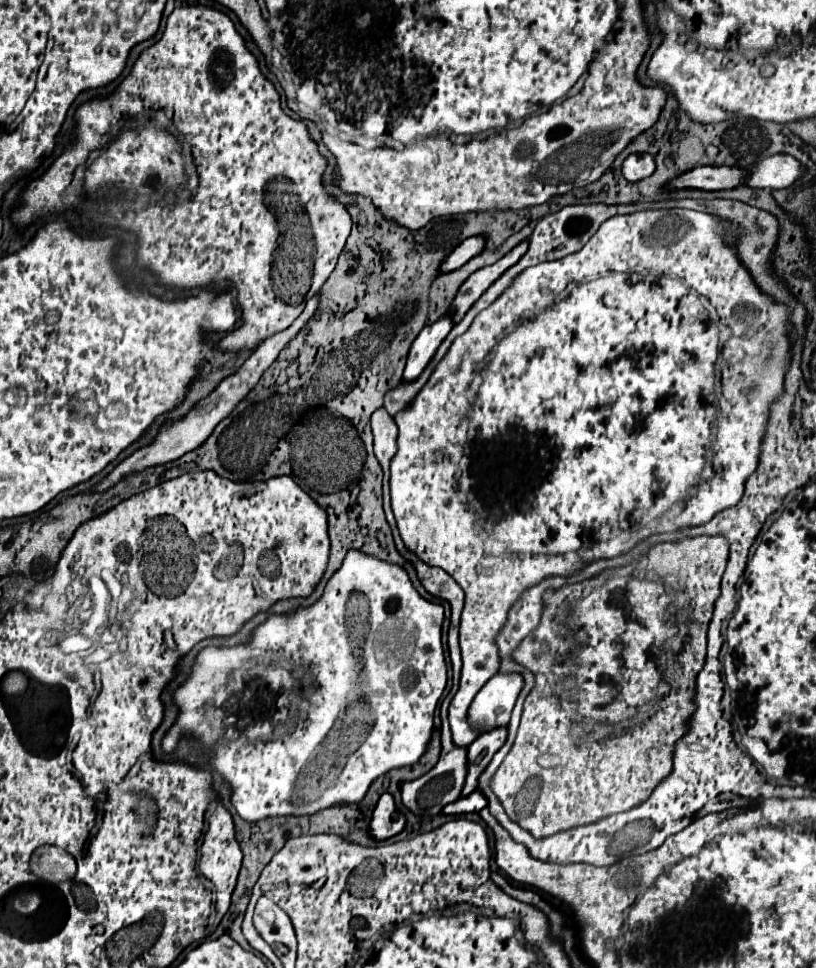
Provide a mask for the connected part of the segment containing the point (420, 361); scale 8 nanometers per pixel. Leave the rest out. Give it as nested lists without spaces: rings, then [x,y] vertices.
[[[442,316],[438,322],[422,328],[422,332],[412,342],[410,352],[408,352],[408,362],[406,362],[404,376],[402,376],[404,382],[414,382],[424,372],[424,368],[428,366],[428,362],[432,360],[432,356],[436,354],[438,346],[444,342],[452,326],[454,324],[450,322],[450,318]]]

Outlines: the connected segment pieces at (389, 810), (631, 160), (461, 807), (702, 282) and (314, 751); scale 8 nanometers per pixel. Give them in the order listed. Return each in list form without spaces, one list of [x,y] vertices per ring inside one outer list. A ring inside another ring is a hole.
[[[386,792],[380,796],[380,800],[374,806],[372,812],[372,820],[368,824],[368,832],[374,840],[386,840],[396,836],[398,832],[402,832],[406,820],[404,814],[398,812],[398,808],[394,806],[394,798]]]
[[[650,154],[628,156],[622,164],[622,174],[628,182],[640,182],[654,172],[654,158]]]
[[[476,790],[466,798],[460,798],[448,806],[444,806],[442,814],[468,814],[468,812],[480,812],[486,806],[486,798]]]
[[[674,208],[674,210],[644,210],[644,212],[626,214],[626,216],[614,216],[614,218],[606,220],[606,222],[598,228],[598,232],[590,238],[590,242],[588,242],[582,250],[576,252],[576,254],[570,254],[562,259],[554,260],[554,262],[542,262],[542,264],[538,264],[538,266],[534,266],[534,268],[530,268],[530,270],[524,270],[524,272],[514,280],[514,284],[502,294],[502,298],[498,298],[494,304],[490,304],[486,310],[482,310],[482,312],[474,318],[472,326],[470,326],[462,336],[458,336],[458,338],[454,340],[454,344],[450,346],[448,354],[446,354],[444,360],[438,364],[440,368],[436,368],[436,370],[432,372],[430,380],[428,380],[426,386],[420,390],[420,394],[414,398],[414,402],[412,402],[406,410],[402,410],[402,412],[398,414],[398,418],[394,418],[396,424],[398,424],[400,434],[398,434],[398,452],[396,452],[396,456],[392,458],[392,464],[390,464],[390,470],[392,470],[392,476],[390,476],[390,492],[392,492],[392,512],[394,512],[394,516],[396,516],[398,530],[400,530],[400,536],[402,536],[402,540],[404,540],[404,546],[406,546],[410,552],[414,552],[424,564],[428,564],[428,566],[438,566],[438,568],[442,568],[444,572],[448,572],[448,574],[460,584],[460,588],[462,588],[464,594],[466,594],[466,604],[464,604],[464,612],[462,612],[462,620],[460,620],[460,638],[458,638],[458,642],[460,642],[460,654],[462,654],[462,680],[460,680],[460,688],[458,688],[456,696],[454,696],[452,702],[450,702],[450,708],[448,708],[448,720],[450,720],[450,730],[452,730],[452,742],[454,742],[454,744],[458,744],[458,746],[470,746],[470,744],[476,740],[476,736],[478,736],[478,734],[474,734],[472,730],[466,730],[466,714],[464,714],[464,710],[466,710],[466,706],[470,706],[470,698],[474,698],[474,694],[478,694],[478,690],[480,690],[480,688],[496,674],[496,670],[498,670],[498,662],[500,662],[500,660],[498,660],[498,650],[496,650],[496,646],[494,646],[494,634],[498,634],[498,630],[502,628],[502,622],[506,622],[506,610],[510,610],[510,606],[514,604],[514,598],[518,598],[518,594],[522,594],[528,586],[540,582],[540,580],[546,578],[546,576],[556,576],[556,574],[558,574],[558,576],[566,576],[566,574],[572,574],[572,572],[578,570],[578,566],[582,566],[582,562],[590,562],[592,558],[612,558],[612,556],[618,556],[618,554],[630,550],[638,540],[642,540],[642,538],[646,538],[646,536],[650,536],[650,534],[674,532],[674,530],[684,528],[684,526],[698,526],[698,524],[704,524],[704,522],[708,522],[716,512],[734,506],[734,504],[742,498],[744,482],[746,482],[746,478],[748,478],[748,476],[756,470],[756,466],[758,466],[758,446],[760,446],[760,442],[762,442],[762,434],[764,434],[764,428],[766,428],[766,414],[768,414],[766,404],[770,404],[774,398],[778,398],[778,394],[782,394],[784,374],[786,374],[786,370],[788,370],[788,360],[790,360],[790,326],[788,326],[788,310],[786,310],[786,306],[776,304],[772,298],[768,298],[766,294],[762,294],[762,292],[756,288],[756,284],[752,282],[748,270],[738,262],[734,250],[730,250],[730,246],[724,242],[724,236],[720,236],[718,230],[720,230],[722,226],[724,226],[724,222],[718,220],[718,218],[714,218],[712,214],[694,212],[694,210],[682,210],[682,208]],[[632,254],[638,254],[638,258],[642,258],[642,264],[640,264],[638,272],[654,272],[654,274],[660,274],[660,276],[674,276],[674,278],[654,278],[654,276],[650,276],[650,274],[648,274],[648,278],[642,278],[642,276],[636,274],[636,272],[634,272],[634,274],[608,274],[608,272],[626,272],[626,270],[620,270],[620,268],[626,268],[628,258],[630,258]],[[575,286],[576,288],[570,292],[570,296],[568,296],[566,300],[554,302],[557,294],[560,294],[560,292],[566,290],[568,287],[572,289]],[[690,288],[694,288],[694,290],[698,292],[698,296],[704,296],[704,298],[716,308],[715,311],[713,310],[713,318],[719,318],[720,316],[720,322],[726,324],[726,326],[730,328],[730,338],[728,338],[728,342],[722,346],[722,358],[724,358],[724,362],[726,362],[728,368],[720,368],[722,396],[720,396],[720,401],[718,403],[716,401],[719,410],[718,414],[716,414],[716,434],[714,434],[714,436],[712,436],[712,430],[710,430],[710,428],[712,428],[712,416],[710,416],[712,398],[710,398],[710,396],[712,396],[712,392],[714,392],[714,378],[716,378],[714,370],[716,370],[716,360],[718,360],[718,354],[720,354],[720,348],[718,348],[718,328],[716,328],[715,323],[708,320],[708,314],[706,314],[706,310],[704,310],[700,298],[698,298],[698,296],[694,294],[694,290],[690,290]],[[534,308],[538,308],[538,310],[542,310],[542,312],[540,312],[534,320],[526,320],[526,322],[518,324],[518,326],[514,328],[514,332],[510,332],[510,326],[514,326],[514,324],[524,316],[526,310],[534,310]],[[492,348],[494,348],[494,356],[492,356],[492,360],[490,360],[490,362],[482,368],[482,372],[480,372],[480,374],[482,374],[482,386],[478,388],[478,396],[476,396],[476,400],[473,401],[471,397],[472,393],[470,393],[470,386],[472,386],[474,376],[476,376],[476,372],[478,372],[476,366],[486,358],[486,354],[488,354]],[[708,450],[714,452],[714,458],[712,458],[710,462],[712,462],[712,466],[714,466],[714,470],[716,470],[716,476],[714,476],[712,480],[702,480],[702,476],[700,476],[700,472],[702,472],[702,468],[704,468],[704,466],[702,466],[702,458],[704,458],[704,454],[706,454]]]
[[[350,550],[350,554],[346,554],[346,562],[344,562],[342,570],[338,570],[328,580],[328,586],[324,590],[324,596],[312,608],[298,610],[296,614],[290,614],[290,616],[276,616],[276,614],[272,614],[268,618],[268,622],[254,632],[252,642],[246,644],[246,646],[234,646],[230,650],[228,648],[204,648],[198,654],[196,666],[192,670],[192,676],[174,694],[174,700],[176,700],[176,706],[178,706],[180,714],[178,714],[178,720],[176,720],[174,728],[164,736],[162,750],[166,754],[172,754],[178,748],[178,744],[182,742],[182,738],[186,734],[198,736],[204,746],[208,746],[208,748],[214,750],[212,768],[218,772],[220,778],[224,778],[224,780],[228,780],[232,784],[232,804],[234,804],[236,812],[244,820],[248,820],[248,822],[256,822],[256,820],[262,820],[262,818],[268,818],[268,816],[314,814],[314,812],[324,810],[324,808],[330,808],[334,804],[360,802],[362,796],[366,794],[366,790],[370,788],[370,782],[374,782],[374,778],[386,774],[390,768],[412,766],[426,752],[426,746],[430,742],[430,734],[432,734],[432,728],[434,728],[434,710],[436,710],[436,704],[438,704],[438,700],[440,700],[440,696],[442,696],[442,692],[446,688],[446,662],[444,662],[442,644],[440,644],[442,620],[444,620],[444,608],[440,604],[434,604],[434,602],[424,600],[414,590],[414,586],[412,586],[408,574],[404,572],[404,568],[394,566],[394,564],[388,564],[388,562],[382,562],[378,558],[368,558],[360,550],[356,550],[356,552]],[[372,638],[374,640],[376,638],[382,638],[380,640],[380,648],[374,646],[374,650],[372,650],[372,646],[366,644],[366,642],[372,642]],[[288,670],[294,672],[298,680],[300,678],[320,678],[320,682],[324,682],[324,684],[320,684],[320,686],[318,684],[314,684],[314,686],[306,686],[304,684],[302,686],[302,680],[298,682],[294,678],[294,674],[290,674]],[[298,684],[300,684],[300,688],[304,692],[308,688],[312,688],[312,690],[308,690],[306,694],[300,694],[298,692]],[[370,716],[376,718],[376,720],[372,720],[372,724],[368,722]]]

